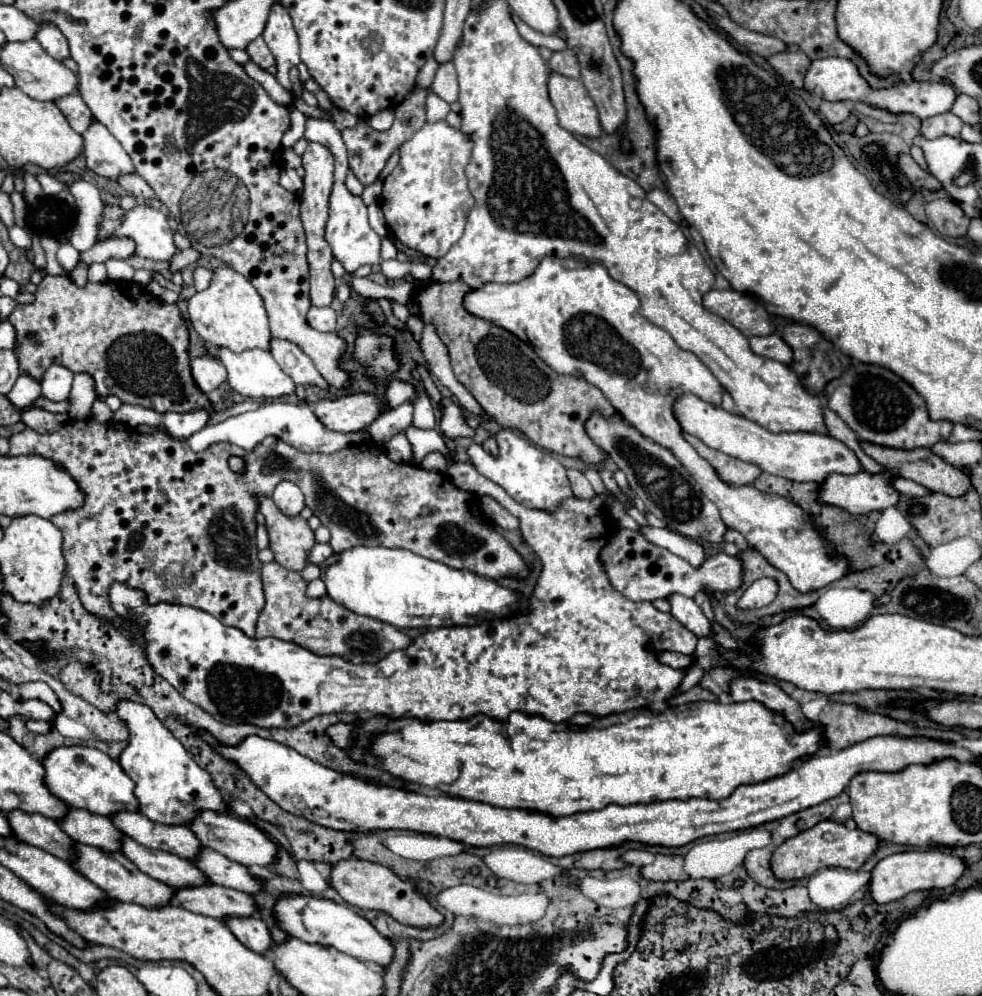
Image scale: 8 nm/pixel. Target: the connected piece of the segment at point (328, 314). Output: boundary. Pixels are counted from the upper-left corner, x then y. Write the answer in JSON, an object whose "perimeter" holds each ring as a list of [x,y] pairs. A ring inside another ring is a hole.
{"perimeter":[[[310,307],[308,323],[316,331],[334,331],[334,327],[336,327],[336,313],[330,307]]]}

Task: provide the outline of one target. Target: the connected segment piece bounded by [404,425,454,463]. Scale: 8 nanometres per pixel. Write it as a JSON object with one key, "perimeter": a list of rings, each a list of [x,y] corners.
{"perimeter":[[[410,425],[404,435],[408,437],[408,441],[412,443],[412,451],[414,451],[414,461],[420,463],[424,459],[424,455],[428,453],[442,453],[448,461],[454,461],[454,451],[448,449],[442,433],[438,433],[436,429],[418,429],[414,425]]]}

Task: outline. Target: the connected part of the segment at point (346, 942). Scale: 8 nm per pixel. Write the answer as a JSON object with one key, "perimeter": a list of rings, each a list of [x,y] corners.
{"perimeter":[[[280,895],[280,899],[276,899],[276,903],[274,903],[272,917],[276,919],[276,925],[292,937],[298,937],[306,943],[318,943],[318,945],[334,947],[346,955],[352,955],[360,961],[376,963],[380,967],[386,967],[392,959],[392,953],[394,953],[388,937],[380,935],[370,925],[368,919],[358,915],[348,905],[340,905],[340,903],[334,903],[330,899],[324,899],[324,897]]]}

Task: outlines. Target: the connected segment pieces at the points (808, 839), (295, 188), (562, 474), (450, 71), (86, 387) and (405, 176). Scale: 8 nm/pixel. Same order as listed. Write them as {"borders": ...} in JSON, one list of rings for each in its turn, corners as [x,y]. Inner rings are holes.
{"borders":[[[[820,821],[816,827],[808,831],[800,831],[800,835],[786,839],[772,855],[772,871],[778,879],[804,879],[822,867],[846,867],[846,869],[860,869],[868,857],[878,849],[880,839],[872,833],[864,833],[858,827],[848,829],[844,823],[838,821]]],[[[284,169],[282,175],[280,175],[280,185],[284,189],[288,189],[290,193],[294,195],[300,195],[302,193],[302,177],[294,171],[294,169]]],[[[502,429],[496,435],[496,441],[500,447],[498,457],[490,457],[482,449],[482,445],[478,445],[478,443],[472,443],[466,453],[468,453],[472,465],[476,467],[476,471],[480,475],[484,475],[486,479],[494,481],[496,485],[500,485],[514,501],[518,501],[524,507],[538,509],[538,511],[540,509],[542,511],[556,511],[562,505],[562,501],[572,497],[566,469],[558,459],[554,459],[552,453],[548,453],[536,445],[530,445],[528,441],[524,441],[522,437],[518,437],[510,429]]],[[[452,61],[440,65],[436,79],[432,83],[432,91],[438,93],[448,103],[454,103],[458,99],[458,83],[456,83],[456,71]]],[[[80,373],[74,375],[74,383],[72,383],[72,391],[70,391],[70,417],[72,419],[88,419],[90,417],[90,409],[92,403],[96,399],[96,387],[92,383],[92,377],[88,373]]],[[[446,121],[426,123],[400,147],[400,163],[384,179],[380,209],[398,241],[426,257],[440,259],[462,237],[466,215],[474,207],[464,169],[472,155],[472,139]]]]}

